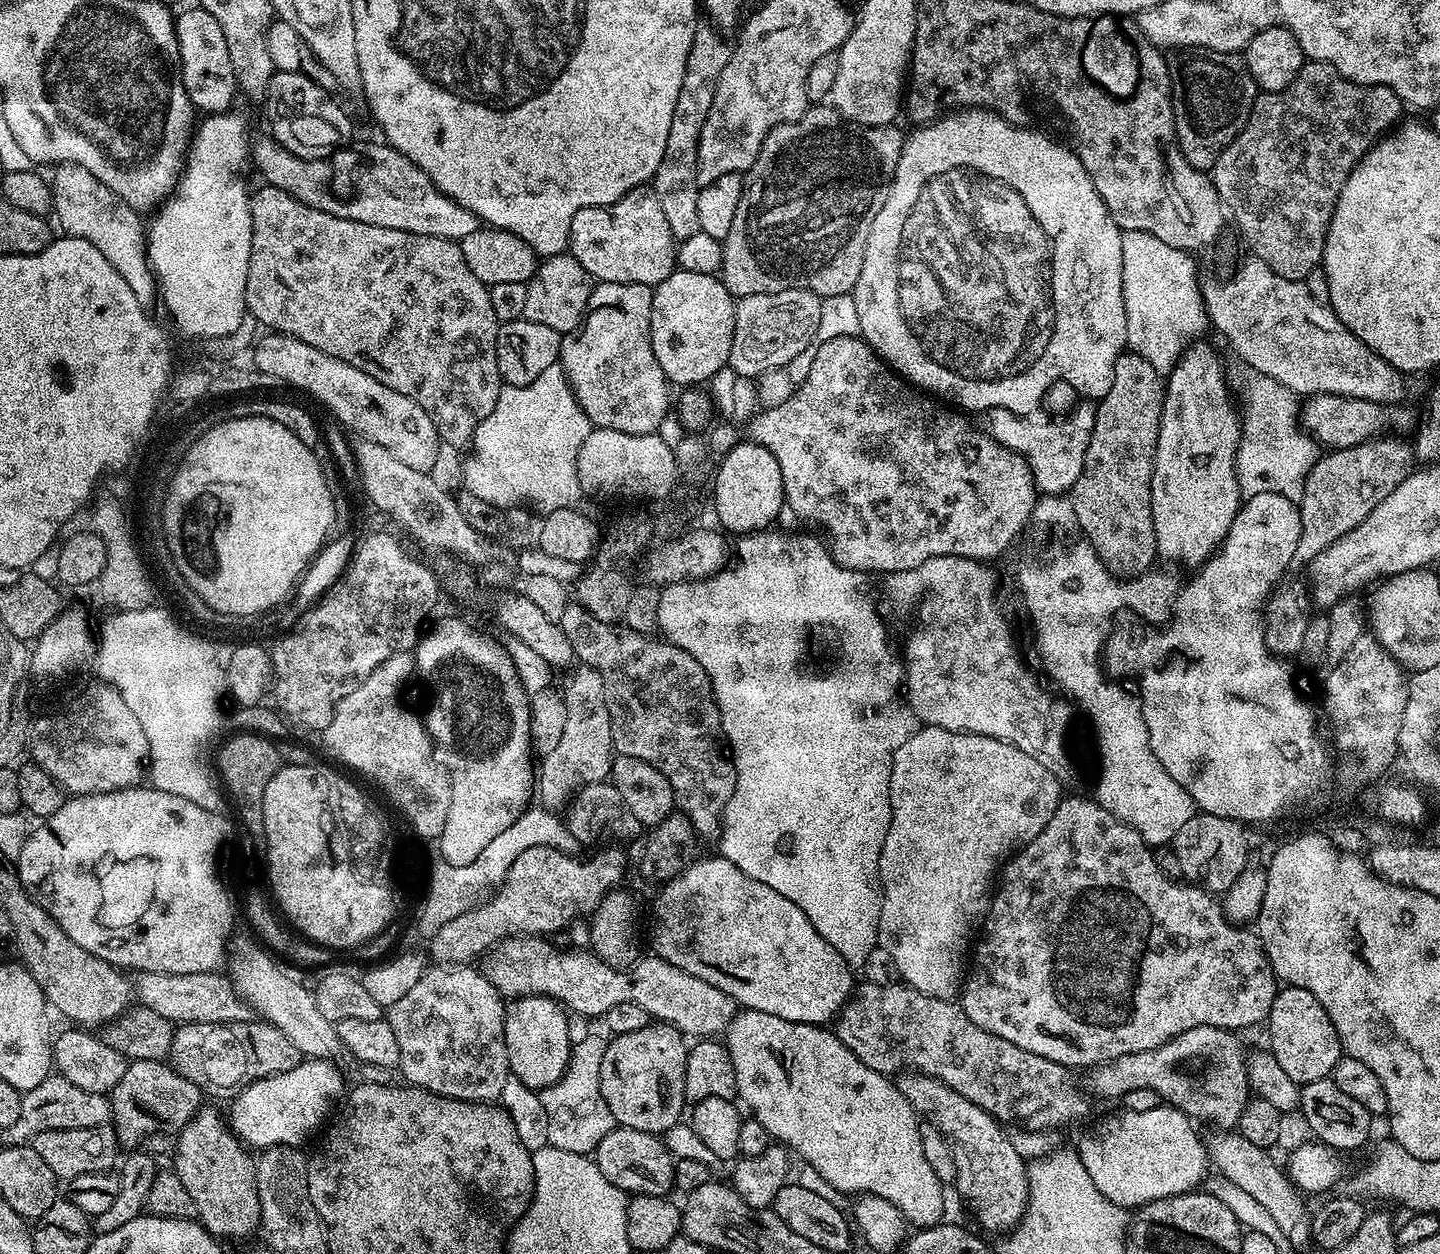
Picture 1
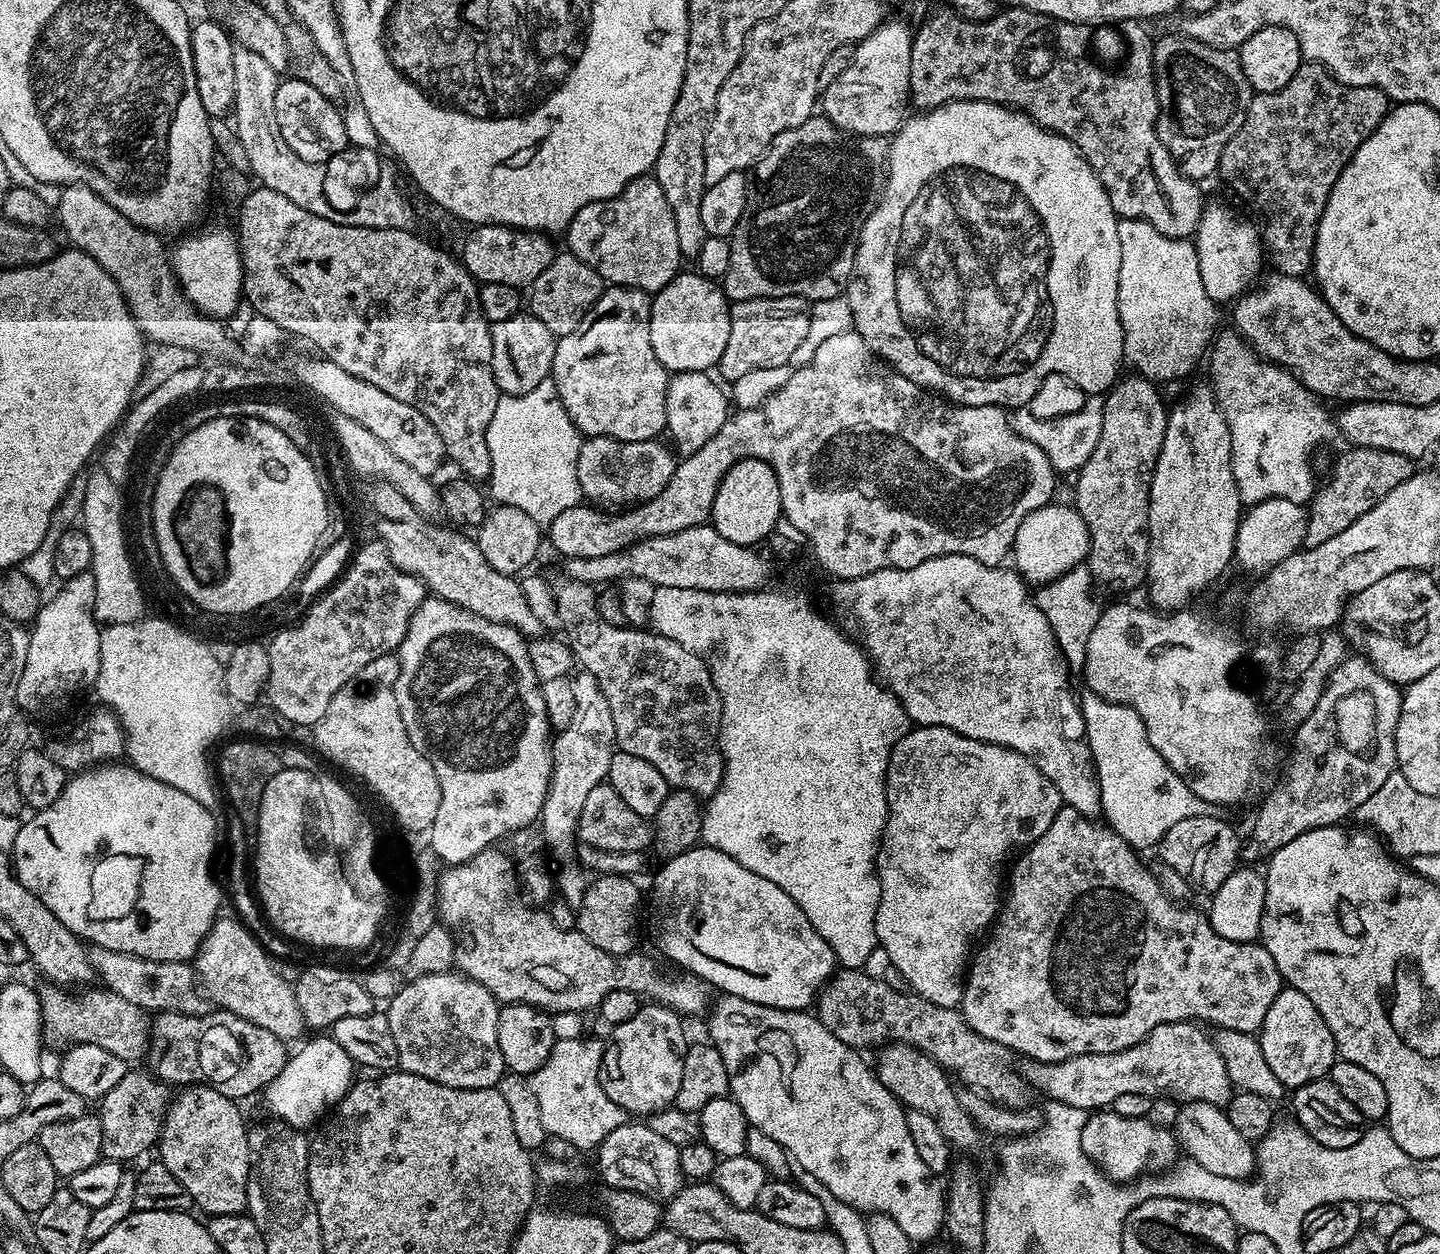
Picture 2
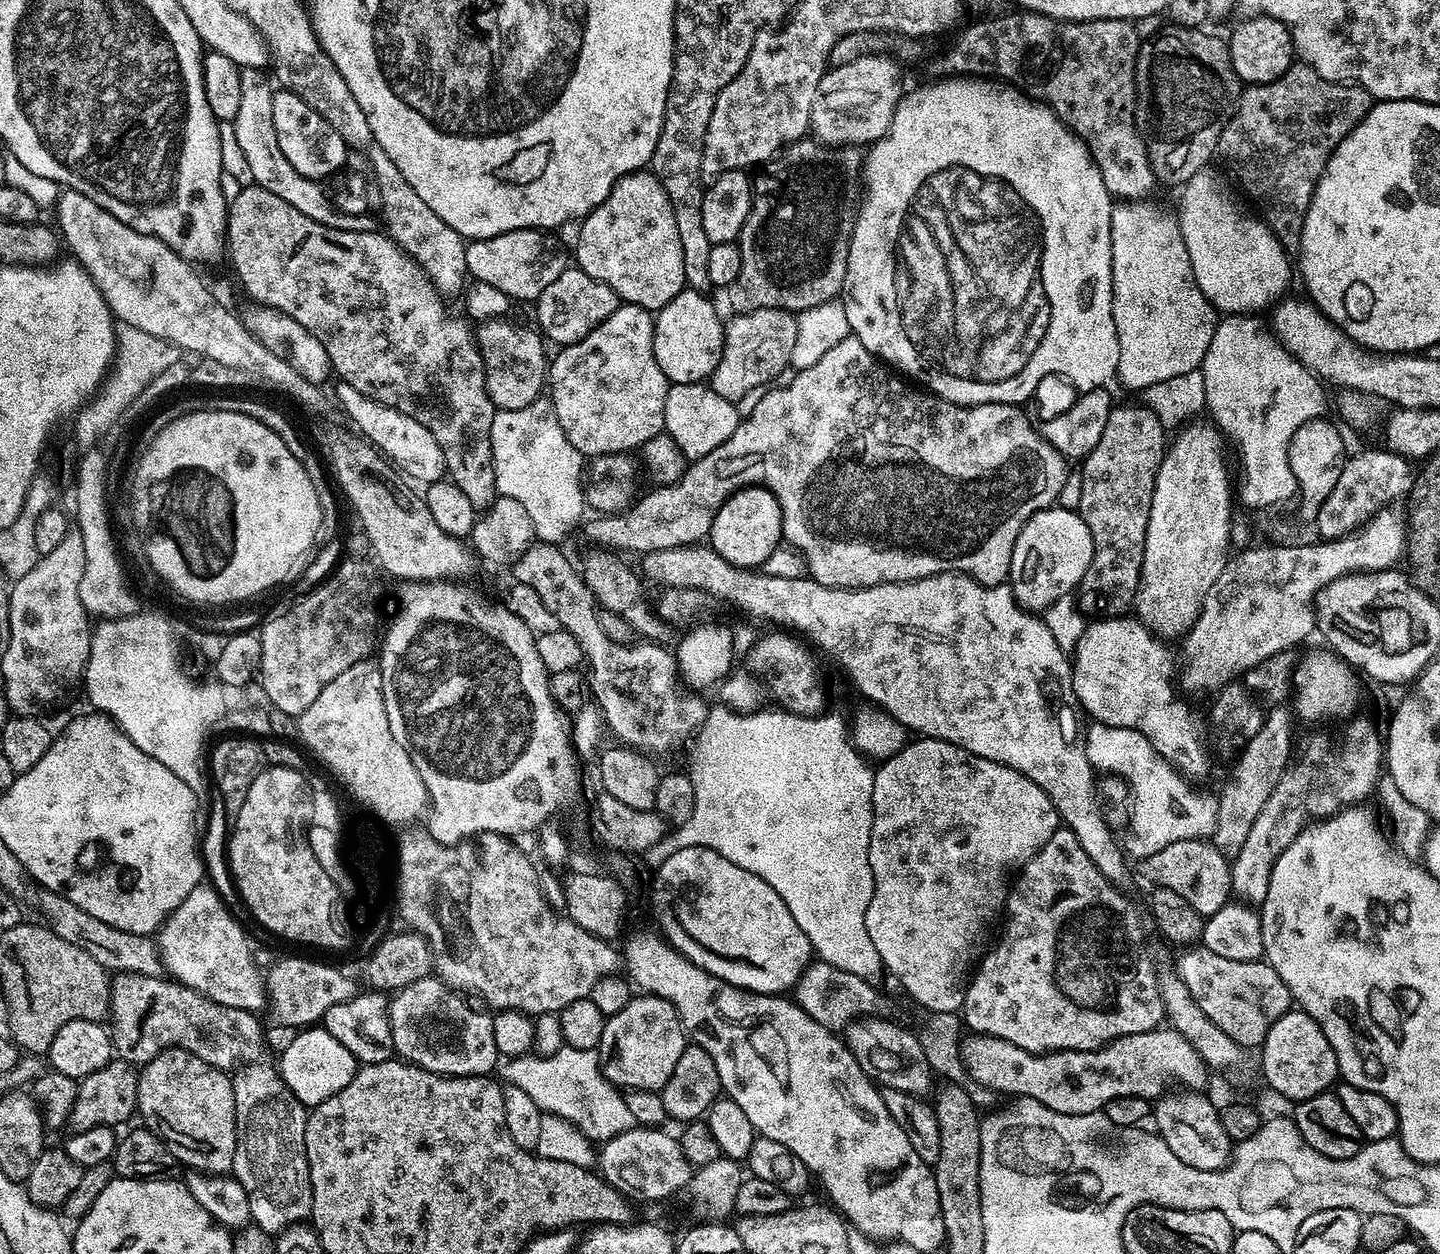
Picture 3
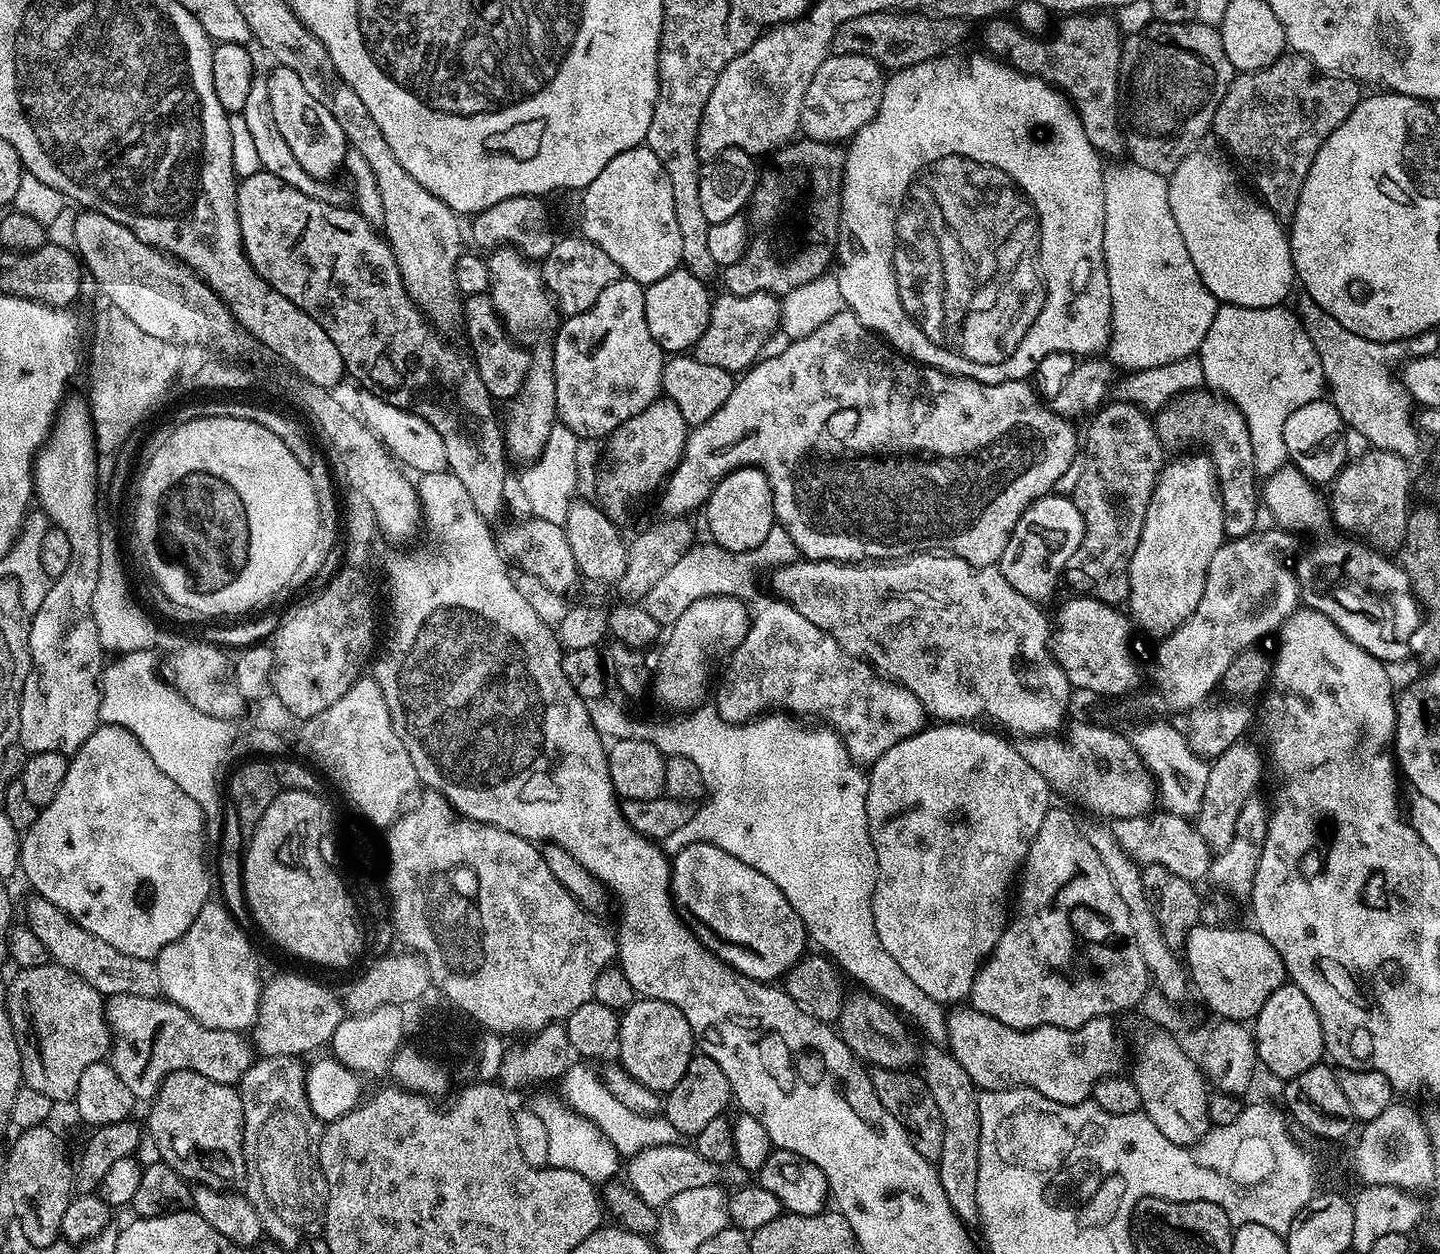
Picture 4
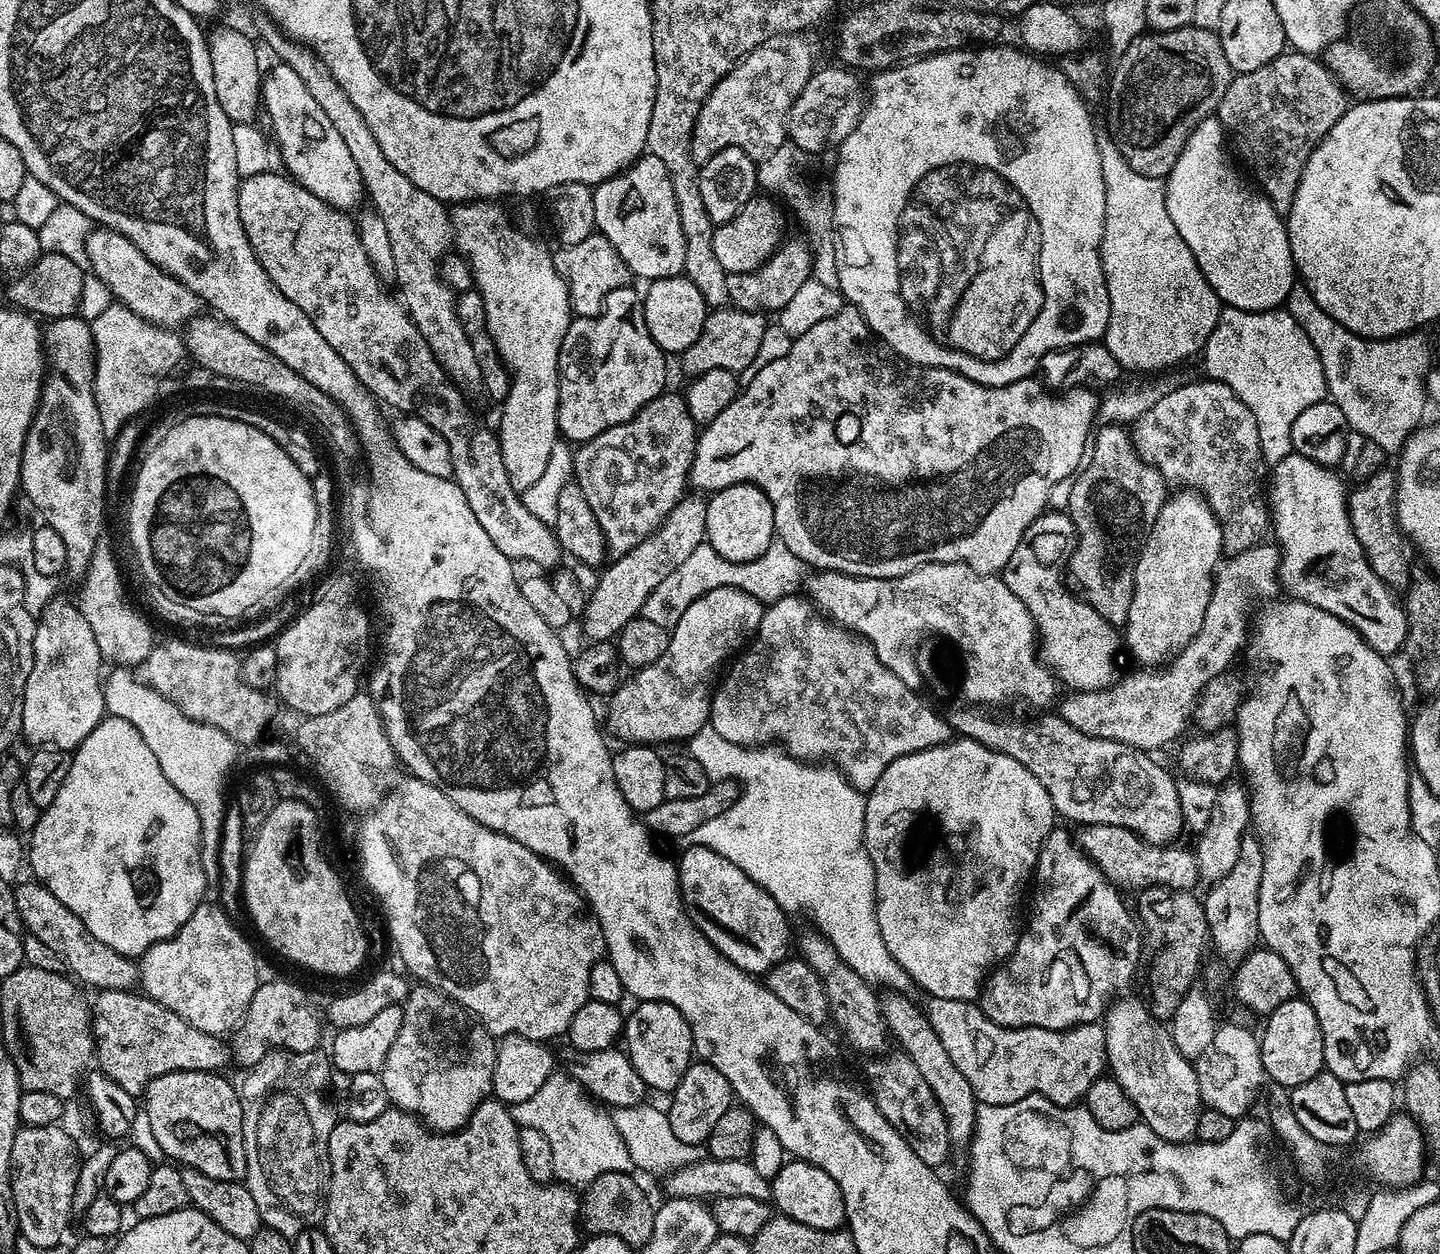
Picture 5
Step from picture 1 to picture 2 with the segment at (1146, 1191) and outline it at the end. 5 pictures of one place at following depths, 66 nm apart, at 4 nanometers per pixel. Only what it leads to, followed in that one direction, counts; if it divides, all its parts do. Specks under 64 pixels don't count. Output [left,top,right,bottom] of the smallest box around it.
[1080,1110,1178,1182]

